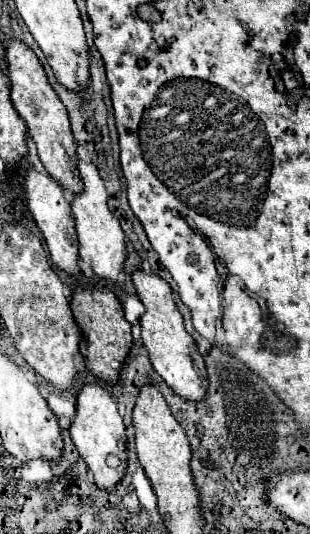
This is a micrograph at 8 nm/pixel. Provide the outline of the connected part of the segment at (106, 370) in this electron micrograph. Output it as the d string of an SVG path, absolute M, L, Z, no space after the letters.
M78 288L72 296L72 312L74 312L76 324L82 330L80 354L86 360L86 368L96 378L116 384L120 378L122 362L132 348L132 326L124 318L124 310L122 310L118 298L110 290L102 290L102 288L82 290L82 288Z

